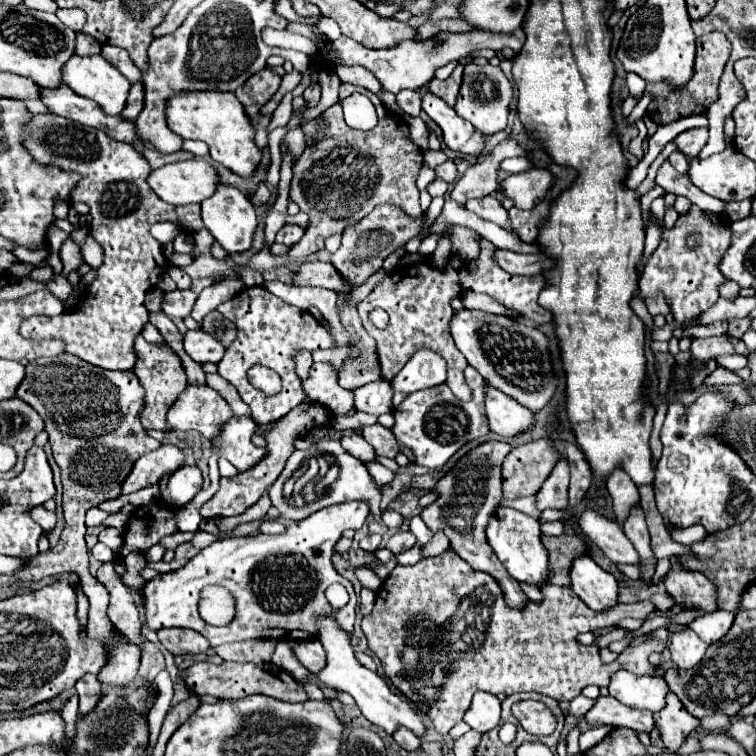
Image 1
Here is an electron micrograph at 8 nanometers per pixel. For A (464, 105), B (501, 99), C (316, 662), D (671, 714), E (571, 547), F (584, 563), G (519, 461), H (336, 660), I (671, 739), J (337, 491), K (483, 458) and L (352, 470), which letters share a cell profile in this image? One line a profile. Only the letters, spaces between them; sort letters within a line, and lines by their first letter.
A B
C
D I
E
F
G
H
J L
K

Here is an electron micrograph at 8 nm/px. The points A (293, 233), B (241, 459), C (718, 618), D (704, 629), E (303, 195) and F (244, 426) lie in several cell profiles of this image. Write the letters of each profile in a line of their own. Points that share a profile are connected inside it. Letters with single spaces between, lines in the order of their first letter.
A
B F
C D
E

